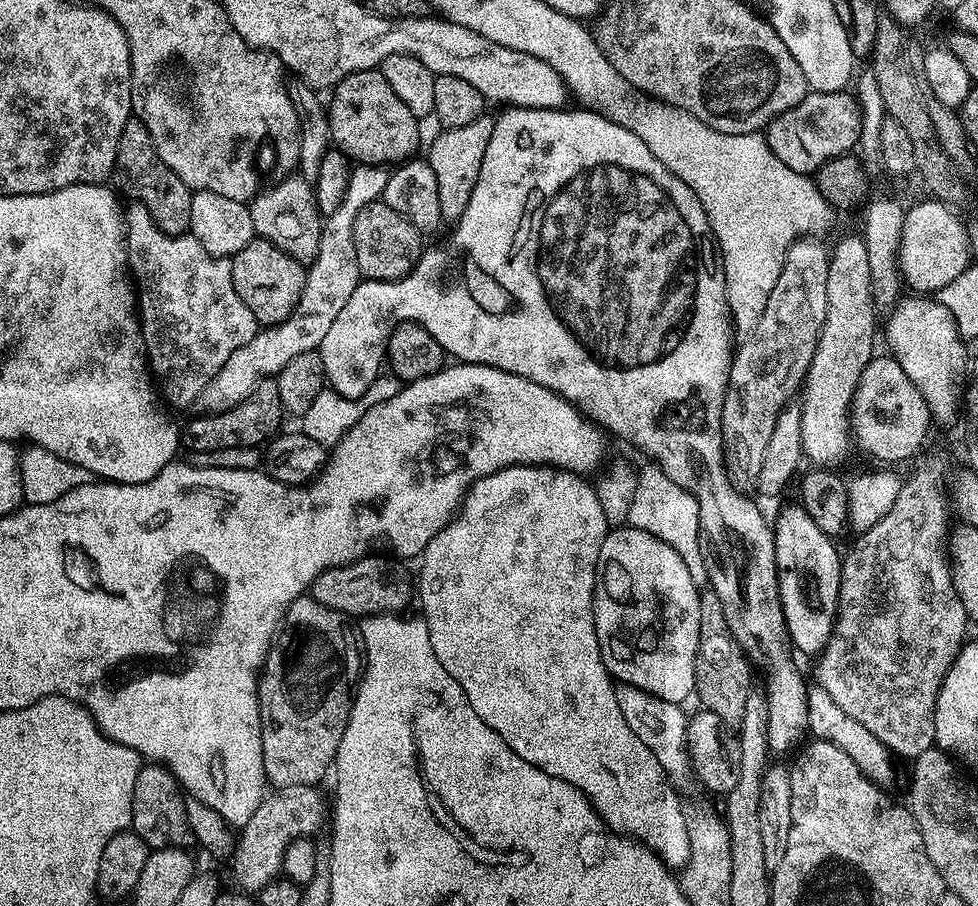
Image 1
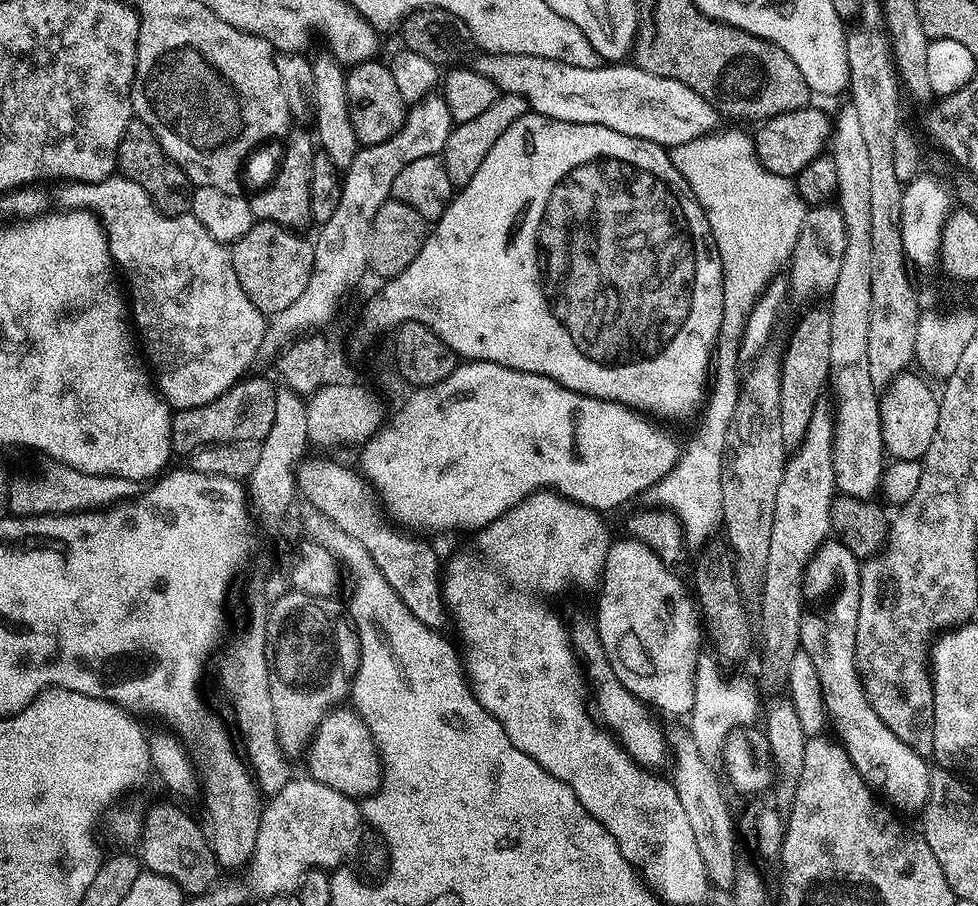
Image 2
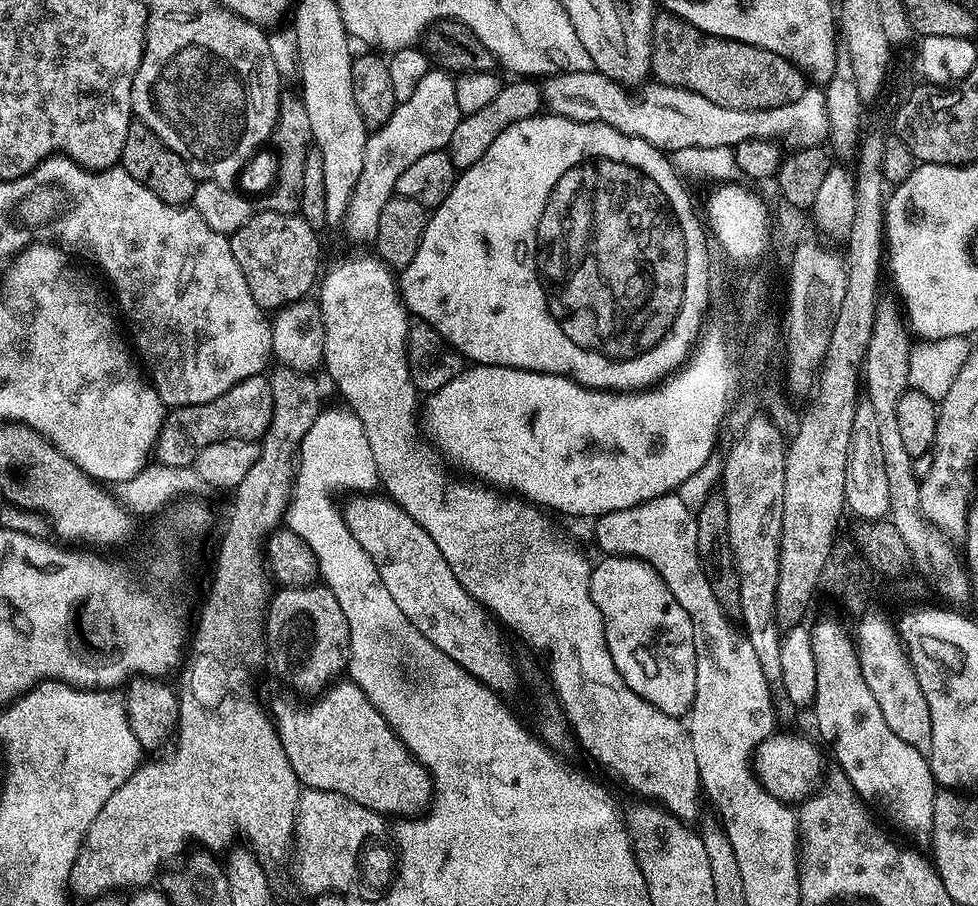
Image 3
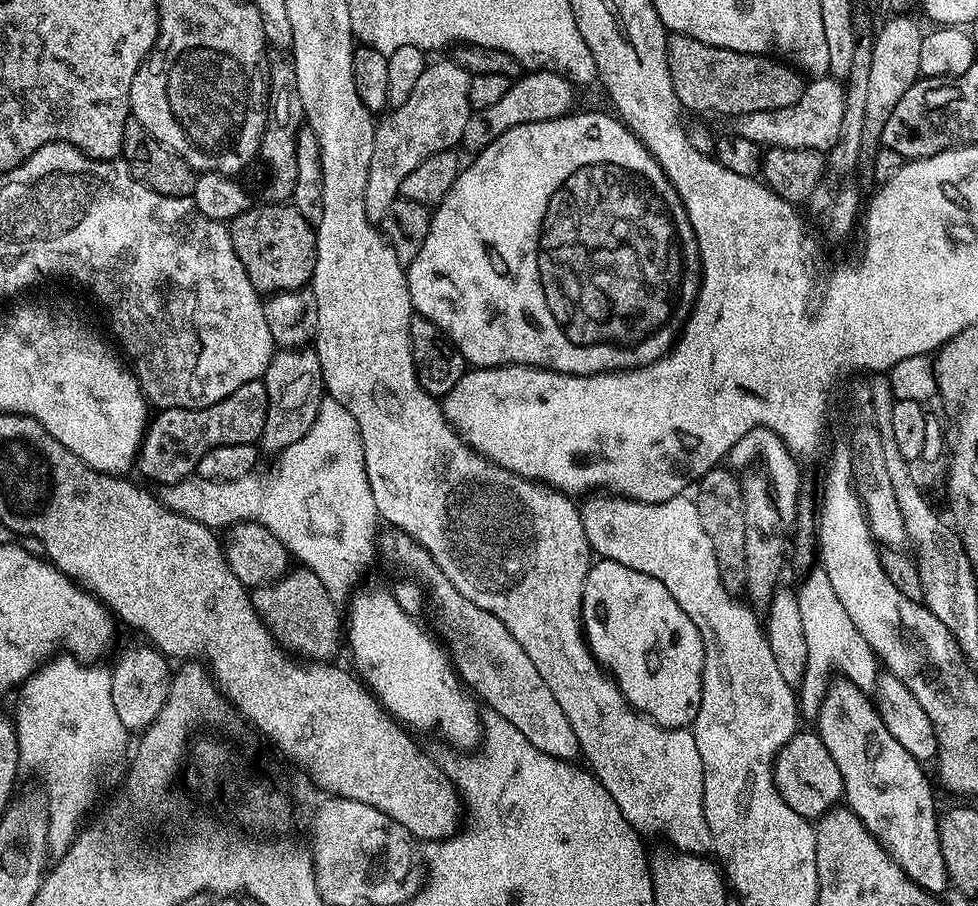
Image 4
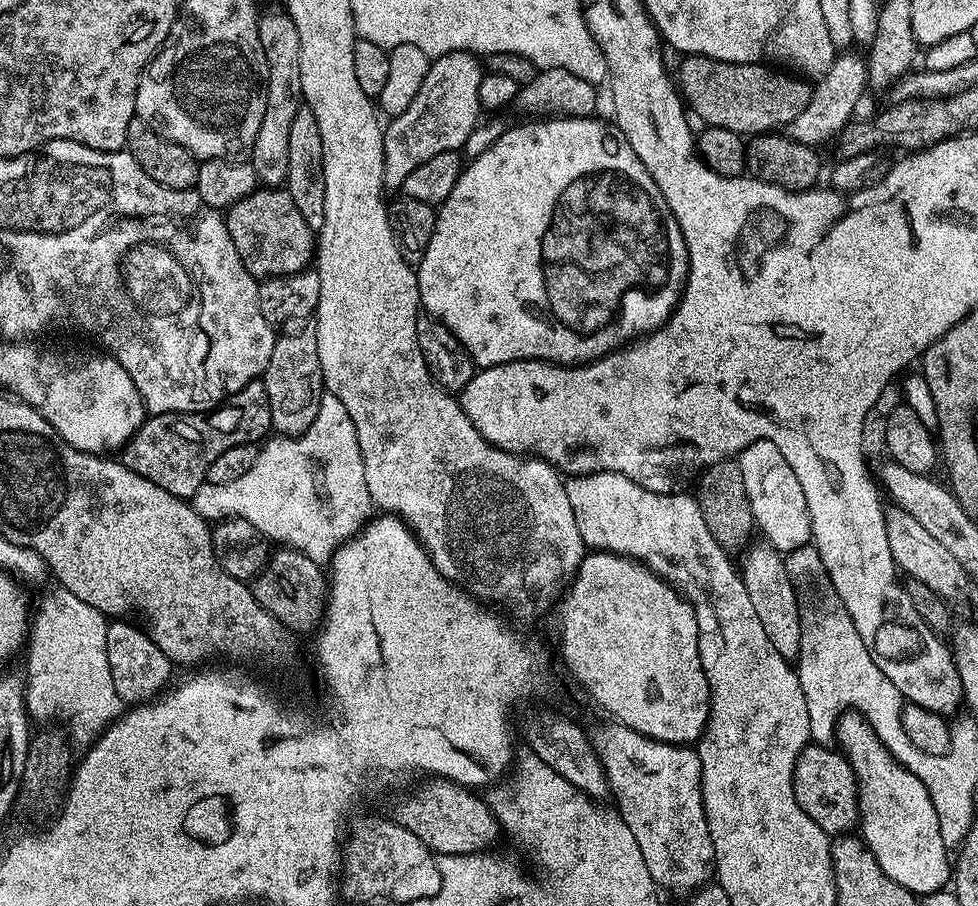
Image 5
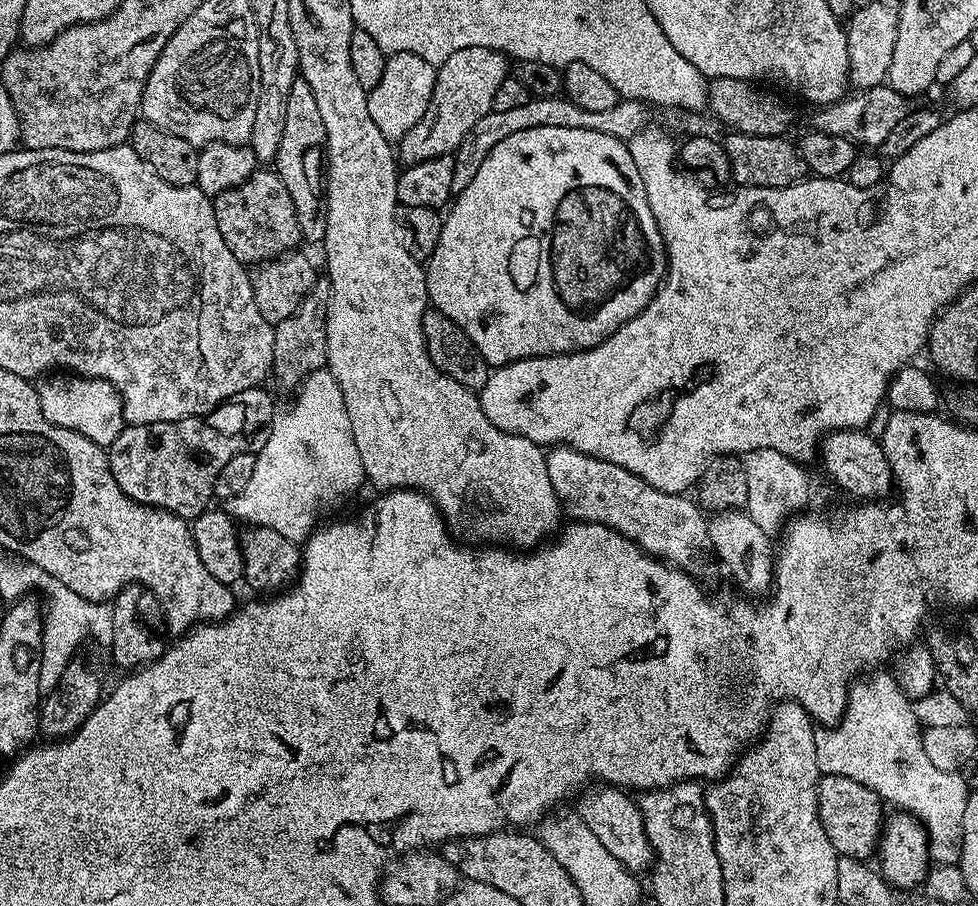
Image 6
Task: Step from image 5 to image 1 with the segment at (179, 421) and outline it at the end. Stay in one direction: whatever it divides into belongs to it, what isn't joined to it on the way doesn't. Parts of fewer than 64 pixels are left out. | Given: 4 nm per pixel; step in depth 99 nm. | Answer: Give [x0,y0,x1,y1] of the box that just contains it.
[180,378,286,453]

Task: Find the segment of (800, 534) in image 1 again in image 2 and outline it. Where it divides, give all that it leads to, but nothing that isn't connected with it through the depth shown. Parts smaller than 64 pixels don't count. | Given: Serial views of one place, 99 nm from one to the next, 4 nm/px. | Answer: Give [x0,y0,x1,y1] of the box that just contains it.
[800,542,930,813]

